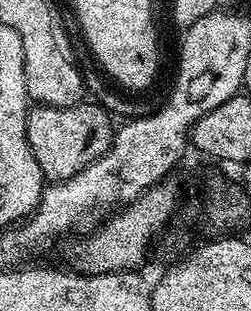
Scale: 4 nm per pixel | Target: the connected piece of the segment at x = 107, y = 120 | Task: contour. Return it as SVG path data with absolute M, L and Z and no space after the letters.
M81 100L74 106L42 106L33 105L26 116L26 140L30 144L30 152L34 152L34 160L38 160L38 168L42 168L45 179L49 183L65 182L70 176L78 176L82 168L94 164L110 148L114 133L113 115L103 106L92 100Z

